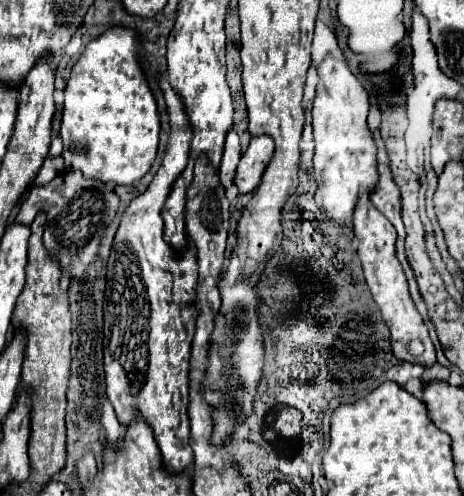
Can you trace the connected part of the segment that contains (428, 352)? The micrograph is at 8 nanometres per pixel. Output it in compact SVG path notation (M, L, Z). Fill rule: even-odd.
M363 196L355 208L353 232L357 238L357 254L359 254L361 264L363 264L363 274L365 274L367 286L373 294L377 308L381 310L383 322L387 324L389 334L391 334L393 354L399 360L407 360L407 362L431 368L437 362L435 346L429 338L429 332L427 332L427 326L423 324L423 318L415 310L415 304L413 304L409 290L407 290L407 278L401 270L399 260L395 258L395 228L393 228L393 224L389 224L389 220L385 220L385 216L381 216L381 212L377 212L377 208L373 208L369 196ZM411 340L417 340L417 348L413 348L413 350L409 348Z

